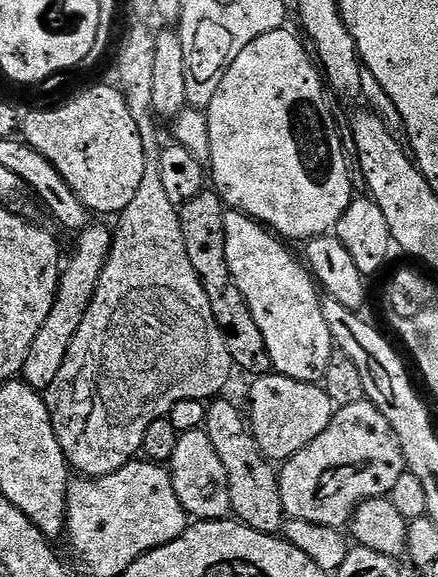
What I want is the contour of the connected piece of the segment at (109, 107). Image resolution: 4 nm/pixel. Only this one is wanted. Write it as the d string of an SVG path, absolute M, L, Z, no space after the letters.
M100 84L97 88L88 88L80 92L69 104L61 108L48 108L45 112L32 112L23 117L23 139L42 158L46 158L70 182L70 190L78 194L78 198L88 207L89 213L113 212L119 214L130 206L134 194L138 194L138 186L142 183L142 174L146 174L146 154L142 150L142 134L138 134L138 126L134 126L134 118L130 114L130 106L126 106L124 96L116 86L107 88Z

